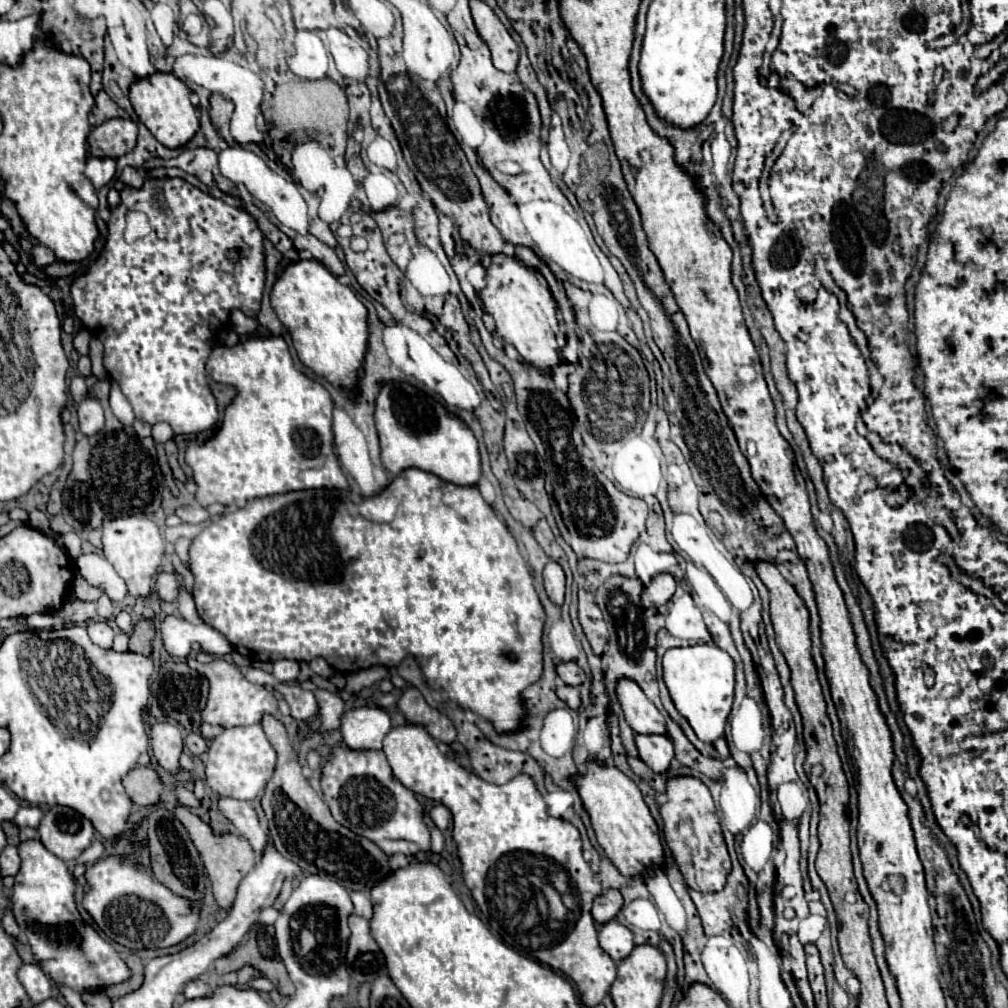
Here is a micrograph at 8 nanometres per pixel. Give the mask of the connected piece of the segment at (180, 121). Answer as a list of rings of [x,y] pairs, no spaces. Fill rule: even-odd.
[[[154,72],[130,86],[130,100],[140,122],[160,140],[166,148],[180,148],[194,138],[200,124],[196,118],[196,108],[190,102],[190,88],[174,74]]]

